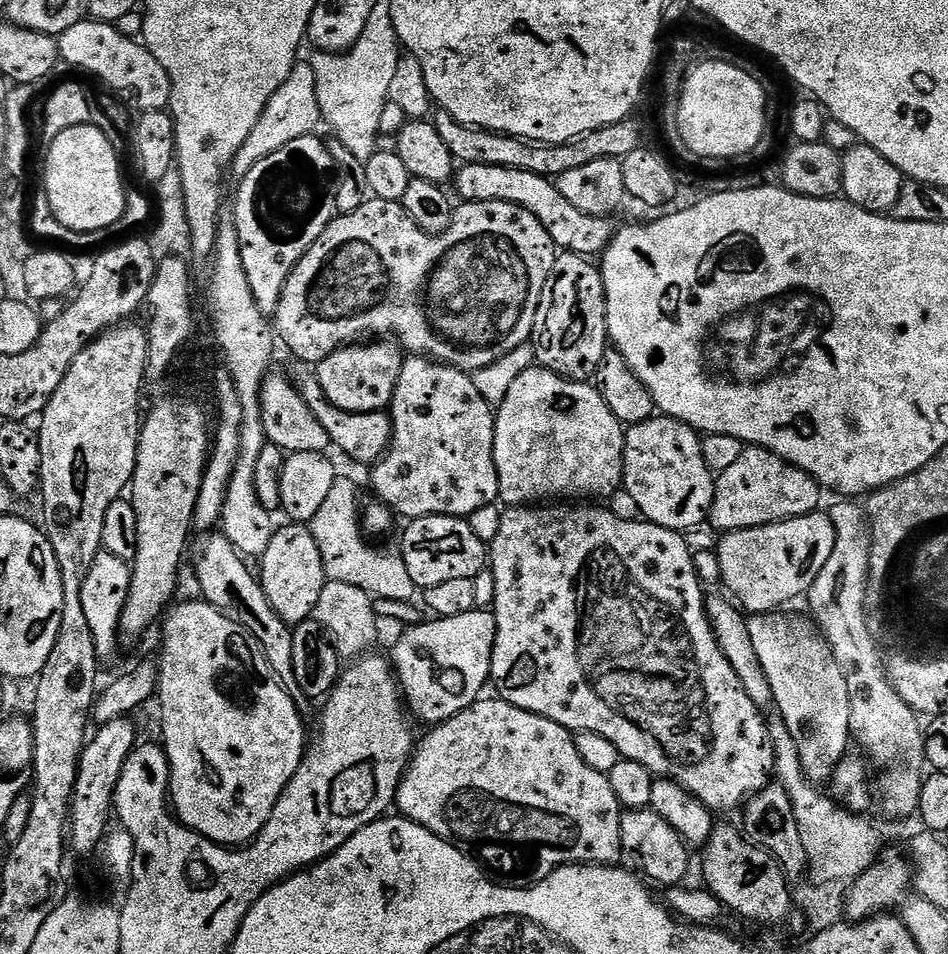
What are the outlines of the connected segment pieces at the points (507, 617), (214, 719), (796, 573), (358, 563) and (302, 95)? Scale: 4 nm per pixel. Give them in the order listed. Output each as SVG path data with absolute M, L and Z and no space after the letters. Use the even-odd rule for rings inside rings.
M508 506L502 511L502 526L498 526L498 535L494 538L494 542L490 546L490 570L494 574L494 602L491 606L491 613L496 617L496 637L494 638L494 646L492 647L492 674L491 683L496 684L499 699L510 702L514 706L518 706L527 712L533 712L539 716L550 718L554 722L558 722L558 726L568 729L573 734L589 732L590 734L598 734L602 738L606 738L610 742L614 742L614 746L618 746L621 757L625 760L633 760L642 766L646 766L646 770L652 772L653 777L662 780L672 780L678 786L682 786L690 794L694 794L694 798L698 798L709 810L714 814L720 812L732 812L741 807L749 798L767 788L773 779L776 763L774 762L774 746L770 742L770 734L768 733L768 725L765 717L762 715L761 709L754 706L754 702L750 702L750 694L746 694L746 690L742 690L742 682L738 682L738 674L734 674L734 666L730 666L730 662L726 662L726 654L722 654L722 650L716 641L716 635L712 629L712 623L708 621L708 606L706 603L706 591L700 585L700 576L696 573L696 564L692 561L692 552L688 549L688 544L683 540L681 533L674 528L663 528L657 524L650 524L647 520L639 518L634 521L623 521L616 518L615 514L609 511L607 507L602 508L556 508L560 506Z
M203 599L188 600L185 604L177 603L163 617L164 624L164 653L158 656L158 701L160 700L160 728L164 731L162 747L168 756L168 765L172 771L170 777L170 804L175 815L185 828L191 828L193 832L214 841L221 846L244 846L255 840L257 834L266 826L266 822L272 816L274 806L283 796L290 778L298 770L298 766L304 761L306 755L306 740L304 744L304 720L300 717L297 701L293 700L287 688L280 683L279 678L272 672L270 662L266 662L266 654L250 634L238 622L230 622L226 614L222 614L216 608L205 604Z
M820 510L777 524L725 532L716 548L720 576L745 613L775 612L807 593L830 559L835 537L834 522Z
M344 474L337 475L330 495L326 502L322 502L310 525L314 542L318 542L318 550L322 550L325 577L334 582L356 586L373 598L394 599L395 602L404 603L415 601L418 589L414 578L410 578L410 570L406 570L406 562L395 551L379 552L371 548L368 545L371 543L362 531L361 517L362 503L356 493L355 482Z
M298 62L292 67L290 78L286 78L286 82L278 86L274 98L270 98L262 118L258 118L258 126L250 130L250 138L246 138L246 142L242 144L242 150L234 158L230 169L231 175L242 178L250 174L250 170L254 170L254 166L262 162L262 158L270 158L274 150L282 150L282 146L287 146L297 138L313 135L317 131L316 127L321 127L321 124L318 86L314 78L314 70L311 63Z

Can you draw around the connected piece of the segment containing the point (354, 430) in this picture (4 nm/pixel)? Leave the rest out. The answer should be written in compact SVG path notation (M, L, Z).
M303 362L293 363L290 379L296 385L298 394L302 394L302 402L310 406L310 414L314 414L316 421L326 430L329 441L336 444L356 464L379 464L392 444L392 417L387 411L379 412L347 412L338 406L334 406L324 397L324 391L320 385L320 377L309 365Z

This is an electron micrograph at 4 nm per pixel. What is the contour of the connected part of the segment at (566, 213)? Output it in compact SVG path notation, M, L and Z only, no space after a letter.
M460 164L454 176L455 195L467 202L510 202L514 206L522 206L546 226L550 238L557 249L565 252L576 252L579 256L596 258L607 248L614 235L613 221L606 216L582 214L582 210L570 206L562 194L558 194L555 183L549 177L539 176L517 168L502 166L486 166L485 164Z

